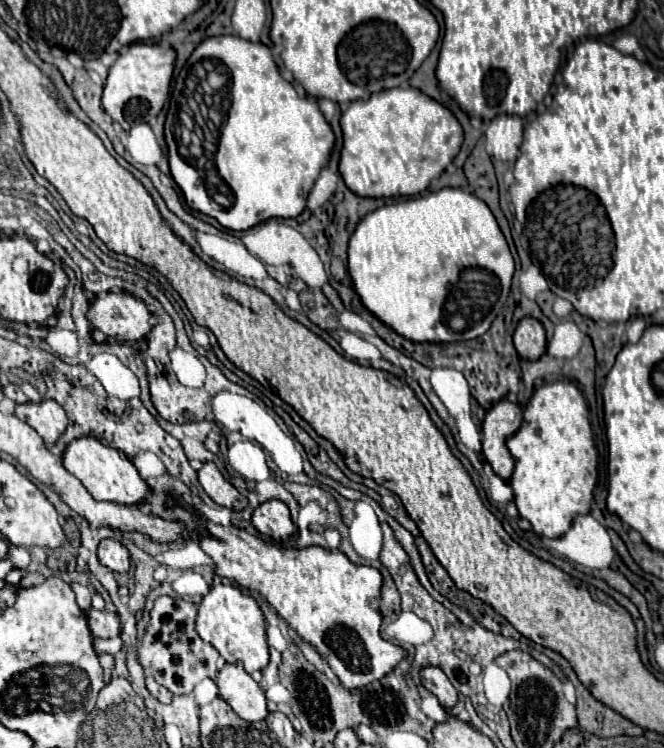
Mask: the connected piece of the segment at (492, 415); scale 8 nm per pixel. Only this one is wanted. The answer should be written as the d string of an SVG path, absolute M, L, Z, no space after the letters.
M504 398L490 408L482 424L482 452L494 472L504 480L514 472L514 460L506 448L506 440L522 426L522 422L522 406Z

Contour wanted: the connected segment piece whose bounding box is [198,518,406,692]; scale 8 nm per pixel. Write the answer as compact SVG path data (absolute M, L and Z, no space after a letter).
M202 518L198 526L210 532L208 538L200 540L200 546L208 556L212 556L216 574L232 578L240 586L246 586L250 590L258 590L266 598L266 602L278 612L278 616L284 618L304 638L304 642L312 644L320 654L326 656L328 666L344 686L358 692L358 688L372 682L370 676L366 680L366 674L388 674L390 668L396 668L396 664L406 658L404 648L380 636L380 626L384 616L380 608L372 606L372 602L380 600L380 590L382 590L382 574L376 568L356 566L348 560L346 554L342 552L334 554L320 546L296 550L296 548L282 548L276 544L266 544L258 536L252 536L234 526L218 526L206 518Z

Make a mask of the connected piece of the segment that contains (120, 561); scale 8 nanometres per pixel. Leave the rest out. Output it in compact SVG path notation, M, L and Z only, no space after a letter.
M102 540L98 544L100 564L110 568L112 572L126 572L130 568L130 554L118 540Z

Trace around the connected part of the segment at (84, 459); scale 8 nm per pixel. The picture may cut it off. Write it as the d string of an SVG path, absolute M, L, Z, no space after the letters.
M82 436L68 444L68 448L64 450L64 468L84 484L94 500L114 502L122 506L138 506L150 494L150 488L136 466L130 460L122 458L116 448L102 444L94 436Z

